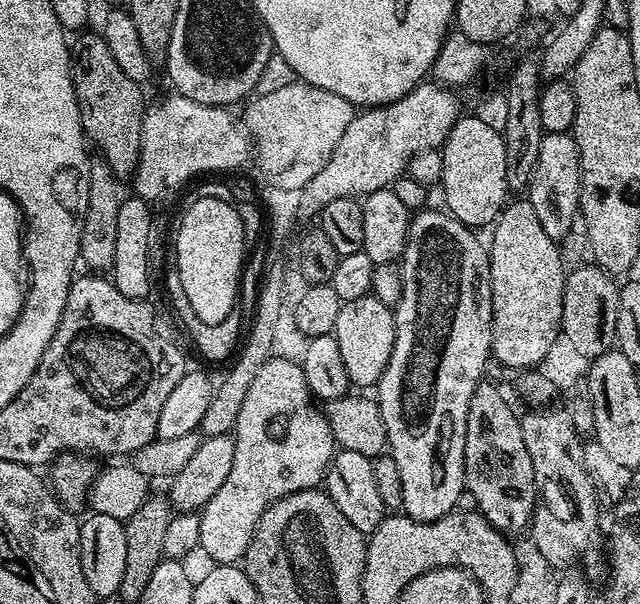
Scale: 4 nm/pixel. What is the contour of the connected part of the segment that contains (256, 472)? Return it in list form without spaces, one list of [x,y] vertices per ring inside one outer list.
[[[271,356],[260,366],[260,370],[256,370],[256,378],[252,378],[252,386],[248,386],[248,394],[244,394],[244,406],[240,406],[232,435],[236,446],[232,471],[228,473],[228,478],[224,478],[224,486],[212,494],[200,512],[200,548],[211,556],[214,564],[237,565],[245,557],[248,542],[252,542],[252,534],[264,510],[288,494],[319,487],[325,481],[326,471],[330,469],[336,451],[326,413],[310,392],[301,363],[282,357]]]

